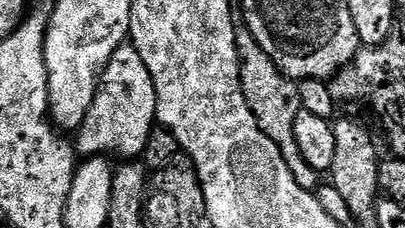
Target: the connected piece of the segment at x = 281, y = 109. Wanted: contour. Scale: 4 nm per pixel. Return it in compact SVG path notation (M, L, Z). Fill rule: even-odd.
M240 22L236 26L236 46L240 50L240 85L244 91L246 102L250 110L256 114L258 126L280 148L282 158L286 166L294 174L298 186L312 190L317 187L318 174L302 158L302 150L298 147L298 141L294 139L294 118L302 111L300 106L300 86L292 77L284 71L258 46L254 34L250 34L247 24Z

